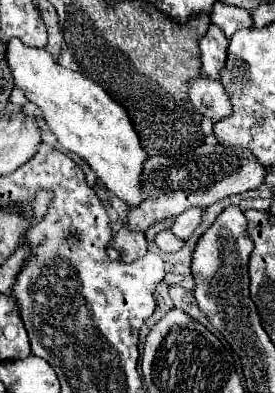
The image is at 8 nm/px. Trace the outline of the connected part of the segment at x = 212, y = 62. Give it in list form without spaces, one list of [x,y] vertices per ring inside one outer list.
[[[210,25],[206,35],[200,39],[198,47],[200,47],[200,59],[202,59],[202,73],[214,79],[220,73],[220,67],[224,67],[228,39],[216,25]]]

